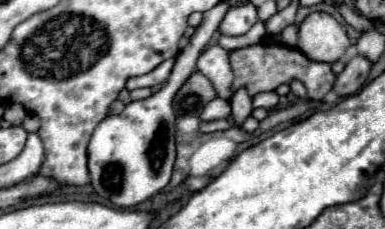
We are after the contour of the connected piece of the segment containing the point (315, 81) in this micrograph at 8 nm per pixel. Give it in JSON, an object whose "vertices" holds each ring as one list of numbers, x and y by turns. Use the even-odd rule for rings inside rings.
{"vertices":[[262,41,252,47,236,49,230,53,230,65,234,71,234,89,246,87,250,95,256,95,260,91,274,91,278,85,298,79,304,83,304,87,308,91,308,99,320,101,334,87,334,79,336,79,336,75,332,73,328,63,310,61,298,49,290,49,280,43,264,43]]}

